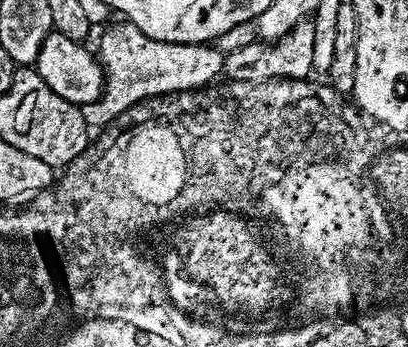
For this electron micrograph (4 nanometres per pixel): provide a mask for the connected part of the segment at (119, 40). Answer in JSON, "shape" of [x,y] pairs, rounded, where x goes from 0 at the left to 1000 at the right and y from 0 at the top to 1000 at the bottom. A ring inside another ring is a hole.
{"shape":[[[292,58],[292,66],[270,66],[243,121],[238,164],[245,187],[255,196],[252,259],[238,291],[206,297],[196,317],[208,334],[216,366],[250,369],[282,343],[306,311],[346,291],[363,277],[414,277],[414,268],[439,271],[463,265],[512,239],[527,219],[544,216],[551,196],[551,161],[527,133],[510,124],[424,124],[385,118],[373,107],[355,104],[350,92],[324,63]]]}

